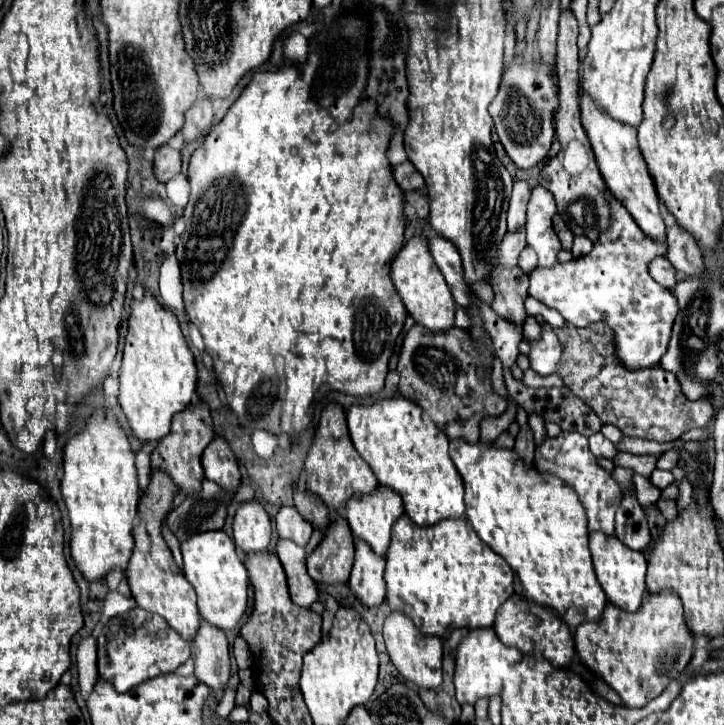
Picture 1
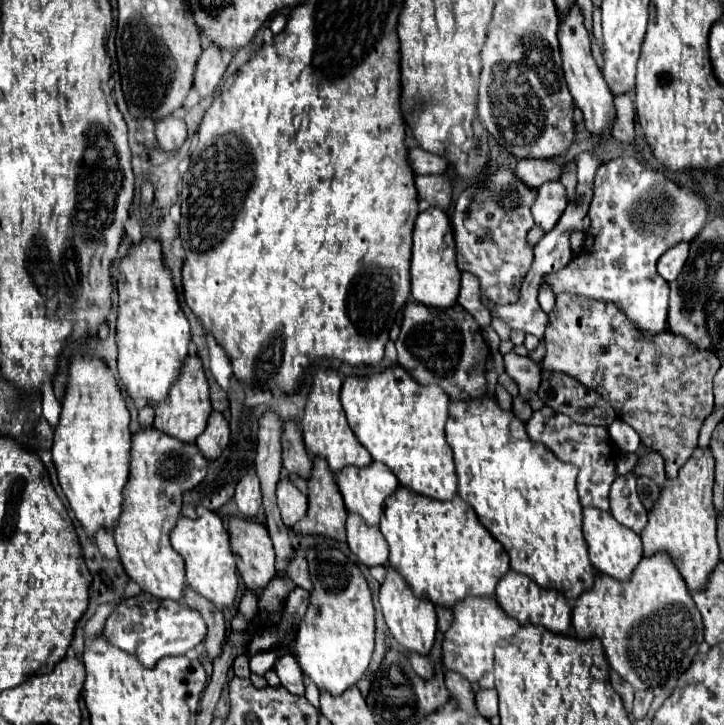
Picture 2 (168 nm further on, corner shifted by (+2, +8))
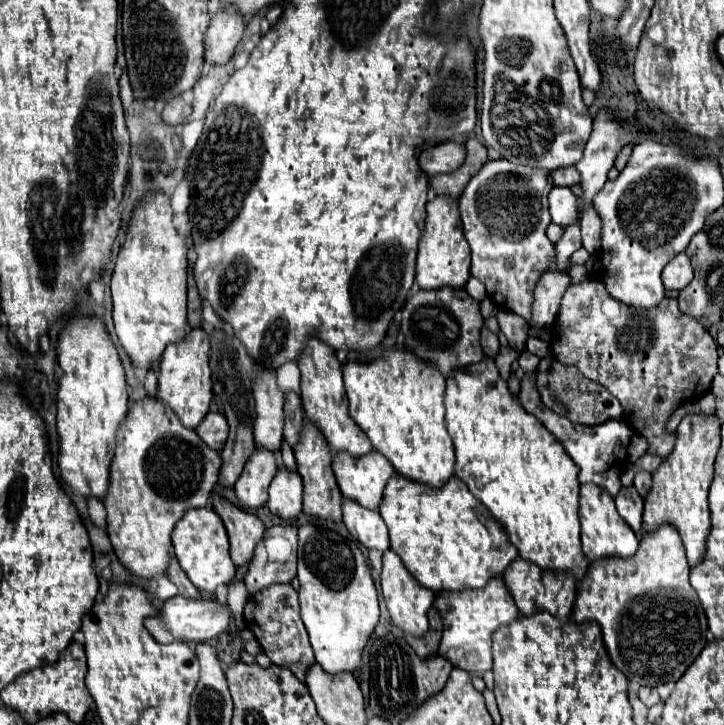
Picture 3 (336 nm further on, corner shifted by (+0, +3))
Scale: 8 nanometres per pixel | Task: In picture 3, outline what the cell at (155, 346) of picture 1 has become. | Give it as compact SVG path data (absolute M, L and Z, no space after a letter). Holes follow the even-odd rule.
M150 192L134 212L126 242L120 248L112 274L114 328L134 368L158 368L168 344L186 338L186 272L188 246L172 224L170 200L162 192Z

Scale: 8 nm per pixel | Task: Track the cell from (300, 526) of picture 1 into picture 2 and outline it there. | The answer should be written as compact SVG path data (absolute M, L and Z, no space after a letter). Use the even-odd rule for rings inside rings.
M280 479L276 487L276 497L278 497L278 509L282 515L282 521L288 527L294 527L296 521L300 521L306 515L308 509L308 497L298 491L290 479Z

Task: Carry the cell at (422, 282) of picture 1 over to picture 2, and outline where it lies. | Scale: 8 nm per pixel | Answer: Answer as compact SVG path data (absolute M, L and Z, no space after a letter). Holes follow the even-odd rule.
M430 207L422 211L414 225L414 247L412 247L412 295L424 305L440 309L452 307L460 293L460 269L456 267L454 231L448 215L442 209Z

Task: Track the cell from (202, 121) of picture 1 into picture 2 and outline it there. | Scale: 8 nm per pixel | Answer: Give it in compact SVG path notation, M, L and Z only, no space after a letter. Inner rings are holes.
M208 43L198 59L198 67L194 75L194 85L200 91L200 97L214 93L226 67L228 67L228 55L218 51L218 47L210 47Z

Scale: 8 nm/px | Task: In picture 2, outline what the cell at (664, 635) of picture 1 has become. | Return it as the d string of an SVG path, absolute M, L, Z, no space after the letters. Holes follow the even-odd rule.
M660 551L658 555L644 557L626 583L618 583L618 579L610 579L608 575L596 573L594 585L576 599L576 605L572 609L572 625L580 639L598 637L602 641L610 667L624 681L628 681L634 689L650 691L664 687L668 681L676 681L690 667L704 641L700 611L680 571L674 567L674 561L664 551Z

